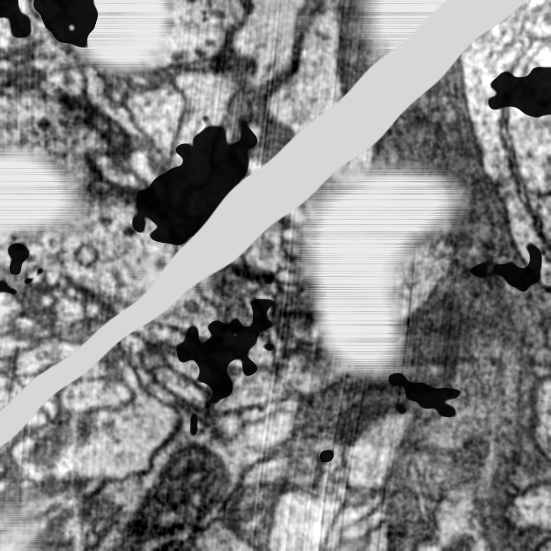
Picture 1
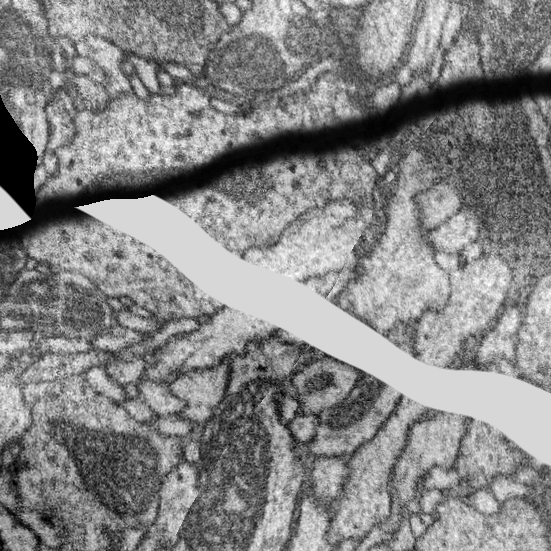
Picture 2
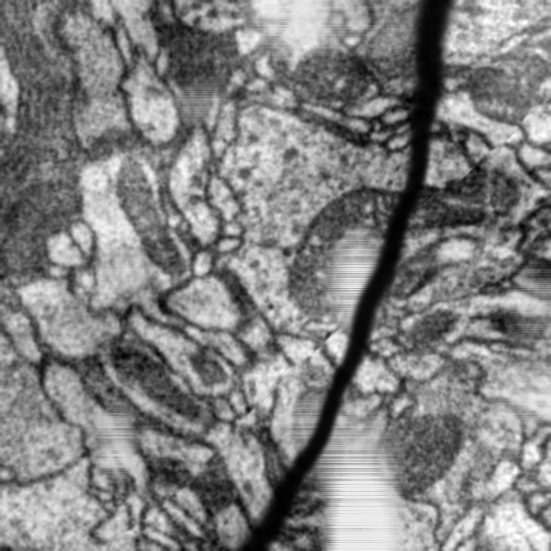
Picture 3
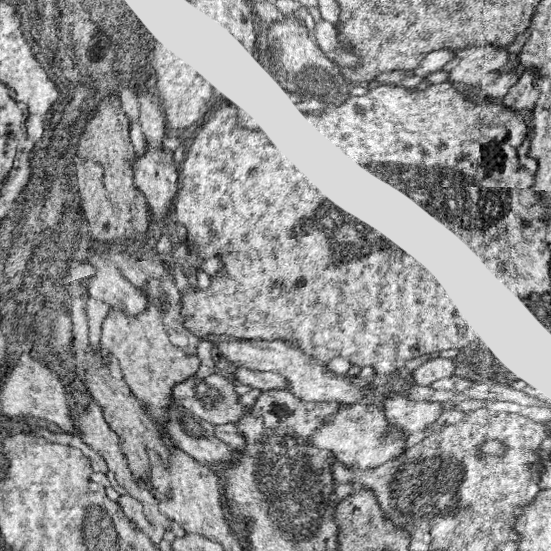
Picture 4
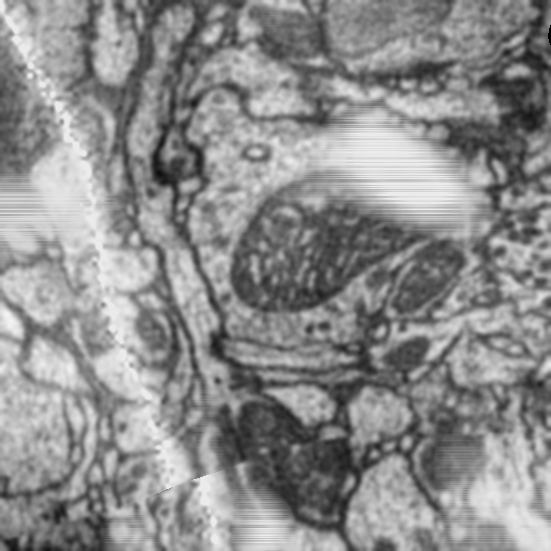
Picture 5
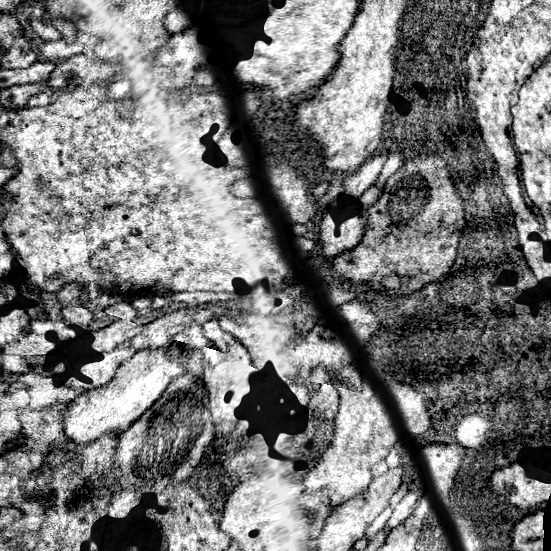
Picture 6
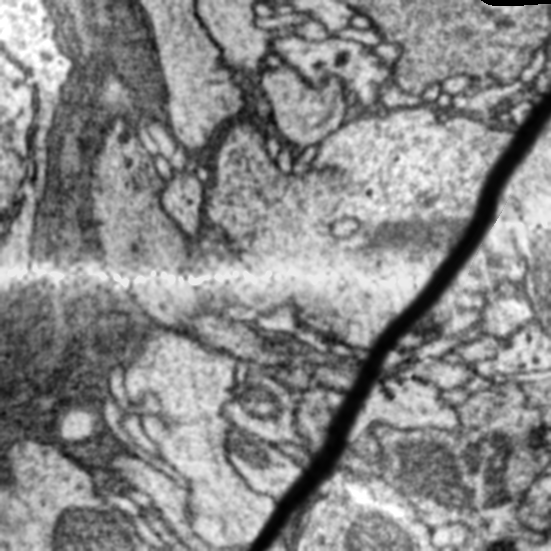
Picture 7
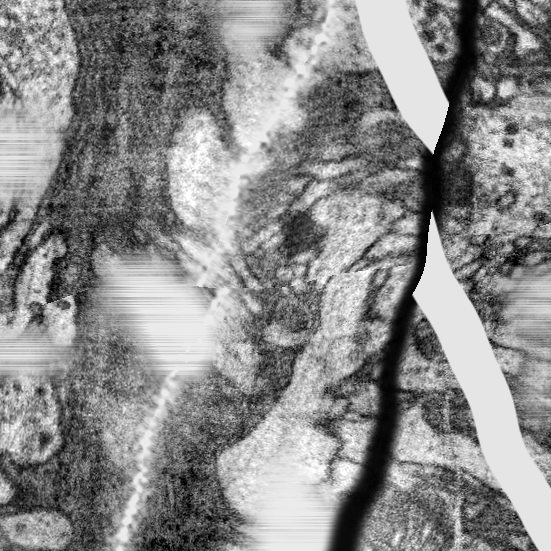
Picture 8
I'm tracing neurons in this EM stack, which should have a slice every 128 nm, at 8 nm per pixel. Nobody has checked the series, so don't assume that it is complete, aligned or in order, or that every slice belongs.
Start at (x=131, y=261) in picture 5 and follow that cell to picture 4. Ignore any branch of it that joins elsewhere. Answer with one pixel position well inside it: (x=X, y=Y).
(x=310, y=382)

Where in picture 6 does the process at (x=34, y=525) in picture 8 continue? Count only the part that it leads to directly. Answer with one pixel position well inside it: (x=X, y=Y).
(x=528, y=484)

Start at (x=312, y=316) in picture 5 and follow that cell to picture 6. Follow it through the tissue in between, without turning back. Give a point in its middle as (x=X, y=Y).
(x=119, y=195)

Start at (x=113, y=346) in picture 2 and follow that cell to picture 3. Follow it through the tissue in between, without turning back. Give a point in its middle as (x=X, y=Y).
(x=384, y=348)

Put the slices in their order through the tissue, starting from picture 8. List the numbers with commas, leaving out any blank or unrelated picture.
8, 1, 6, 7, 4, 2, 3, 5

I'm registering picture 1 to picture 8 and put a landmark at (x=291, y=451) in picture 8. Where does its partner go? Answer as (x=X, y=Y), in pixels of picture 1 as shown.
(x=284, y=455)

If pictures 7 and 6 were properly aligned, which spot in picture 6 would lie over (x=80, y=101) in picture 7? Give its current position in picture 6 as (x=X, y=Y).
(x=472, y=115)

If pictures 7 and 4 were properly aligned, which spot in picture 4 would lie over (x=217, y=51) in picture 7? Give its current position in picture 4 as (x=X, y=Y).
(x=239, y=7)

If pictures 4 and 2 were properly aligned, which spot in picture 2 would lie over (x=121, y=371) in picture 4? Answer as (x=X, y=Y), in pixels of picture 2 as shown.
(x=410, y=343)

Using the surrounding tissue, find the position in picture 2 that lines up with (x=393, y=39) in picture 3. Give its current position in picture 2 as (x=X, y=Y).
(x=200, y=9)

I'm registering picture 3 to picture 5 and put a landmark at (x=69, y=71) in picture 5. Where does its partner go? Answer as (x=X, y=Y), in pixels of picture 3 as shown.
(x=91, y=86)

